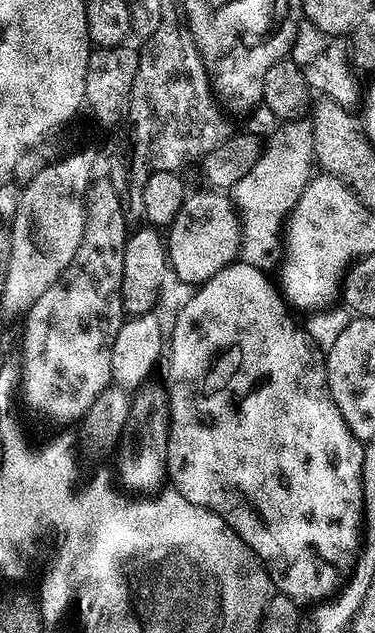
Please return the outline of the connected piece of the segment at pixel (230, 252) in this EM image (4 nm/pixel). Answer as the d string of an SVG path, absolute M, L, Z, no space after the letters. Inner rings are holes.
M202 188L199 194L187 193L180 212L176 212L176 220L165 231L164 241L173 277L197 288L239 257L242 224L233 201L225 193Z

